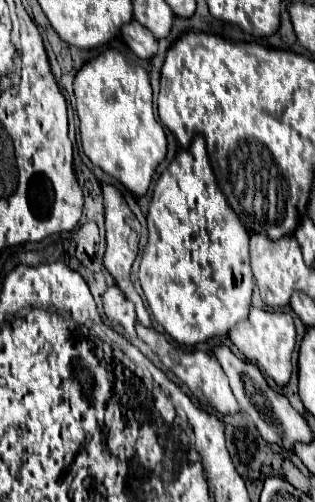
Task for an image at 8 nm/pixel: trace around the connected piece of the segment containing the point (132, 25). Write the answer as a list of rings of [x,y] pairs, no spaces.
[[[130,21],[130,23],[122,25],[122,37],[124,37],[126,45],[140,59],[152,59],[158,51],[158,43],[156,43],[154,35],[144,25],[140,25],[138,21]]]

